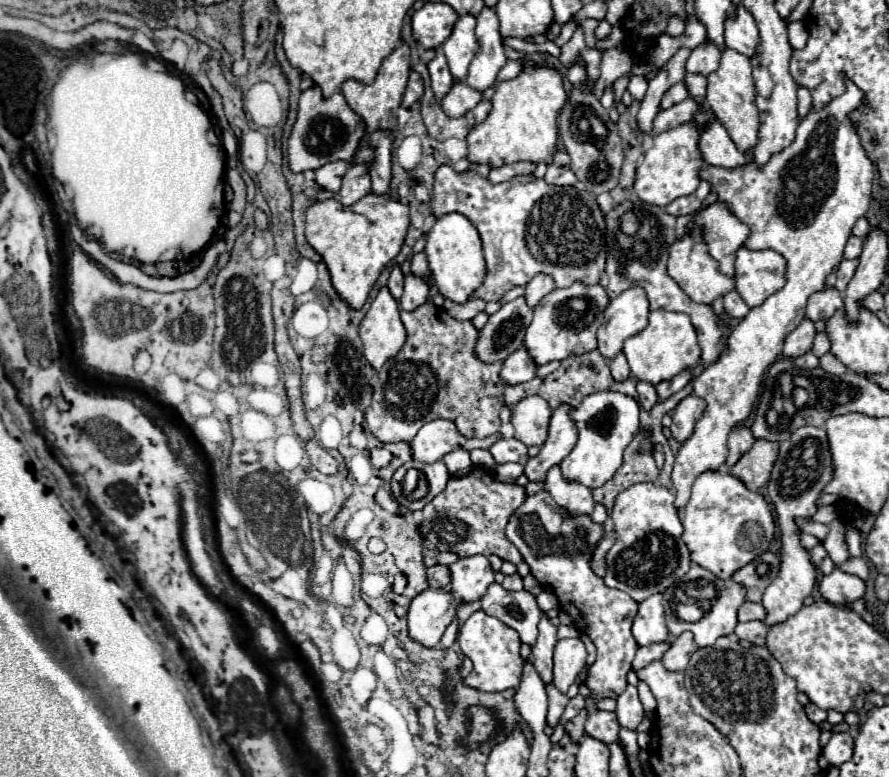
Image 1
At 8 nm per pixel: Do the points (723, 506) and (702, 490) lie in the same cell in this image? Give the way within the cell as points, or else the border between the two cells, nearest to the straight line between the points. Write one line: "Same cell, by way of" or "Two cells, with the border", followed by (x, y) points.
Same cell, by way of (705, 486)

